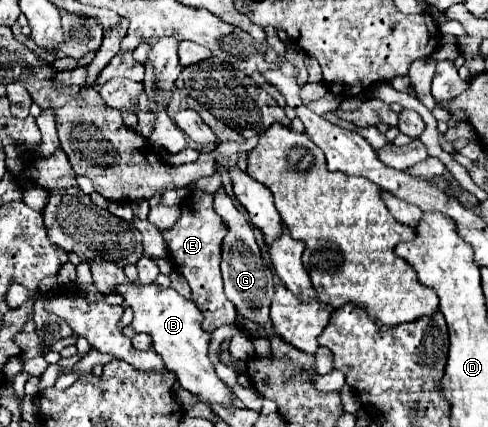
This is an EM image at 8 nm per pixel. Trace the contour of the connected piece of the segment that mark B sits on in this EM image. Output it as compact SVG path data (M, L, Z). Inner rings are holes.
M128 281L116 285L116 293L124 297L126 303L130 303L130 309L134 313L134 319L130 323L130 329L136 333L148 333L154 341L154 349L158 355L162 355L166 369L174 371L178 377L178 383L198 395L204 403L232 403L232 391L218 379L214 365L208 361L208 341L210 333L202 331L202 311L196 307L192 299L182 297L172 287L158 287L156 283L142 285L138 281Z

